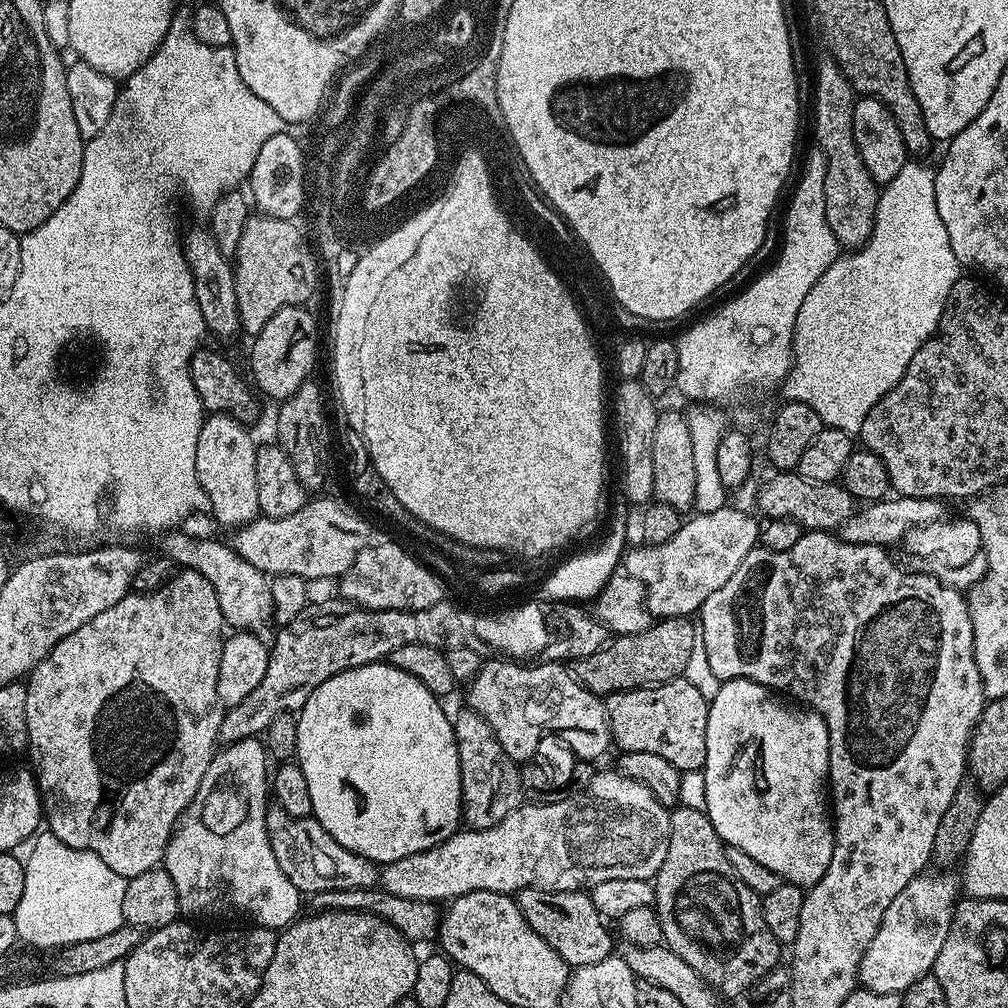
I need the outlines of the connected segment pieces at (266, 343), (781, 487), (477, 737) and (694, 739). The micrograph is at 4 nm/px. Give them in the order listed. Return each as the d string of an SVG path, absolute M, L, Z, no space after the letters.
M286 308L278 310L266 326L251 341L252 343L252 378L255 389L261 397L269 396L275 402L288 400L313 375L312 367L316 364L316 331L318 325L304 312Z
M776 470L771 473L773 476L769 478L768 481L765 482L764 485L760 484L758 491L756 493L756 502L755 507L758 509L759 515L761 517L767 518L769 520L777 520L778 518L790 518L794 522L798 522L801 526L801 529L811 530L814 532L832 532L833 530L838 530L842 526L842 522L846 522L851 518L853 512L856 511L858 504L855 499L853 499L852 495L847 492L842 483L840 482L818 482L818 481L808 481L806 478L799 475L796 470Z
M467 706L461 708L461 712L452 720L452 729L460 759L464 803L462 820L469 829L489 828L502 822L502 818L506 818L506 814L519 808L525 799L526 791L521 780L521 769L517 761L510 759L506 750L502 750L486 718L482 718L482 714L478 714L473 708Z
M683 678L659 684L653 688L635 688L629 692L612 692L603 697L604 709L608 715L608 729L612 735L612 744L620 747L621 753L645 752L658 754L666 758L682 774L698 772L706 762L706 722L708 721L709 700L698 694L697 688Z

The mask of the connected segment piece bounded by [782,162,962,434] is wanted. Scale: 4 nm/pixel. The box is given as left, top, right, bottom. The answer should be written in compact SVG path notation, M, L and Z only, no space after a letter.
M915 162L904 164L902 170L898 170L898 175L889 184L880 188L874 230L868 238L868 243L863 248L837 256L833 264L826 270L826 274L822 274L822 278L818 278L818 282L814 282L814 290L810 290L810 294L806 294L806 299L802 301L802 310L798 310L798 318L792 335L792 368L789 369L788 376L785 377L782 385L783 399L794 403L806 403L818 414L824 426L837 428L849 434L859 433L866 414L870 413L874 404L900 381L902 374L906 374L906 366L910 366L910 358L914 358L914 354L918 354L921 346L936 333L936 328L940 325L946 298L950 294L954 282L962 275L962 265L954 258L954 250L950 250L950 234L946 234L946 226L942 226L942 218L938 218L938 202L934 194L935 185L936 173L931 167L928 169L926 165L915 164Z

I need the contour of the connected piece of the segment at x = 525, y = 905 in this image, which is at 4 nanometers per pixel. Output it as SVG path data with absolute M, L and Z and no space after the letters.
M524 888L514 896L526 922L573 969L602 962L613 955L612 936L608 933L605 917L600 915L587 891L551 892Z

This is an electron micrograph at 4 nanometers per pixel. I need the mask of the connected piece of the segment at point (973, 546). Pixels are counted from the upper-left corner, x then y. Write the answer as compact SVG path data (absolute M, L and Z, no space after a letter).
M961 518L953 524L944 522L927 524L919 530L908 533L902 547L908 555L907 567L913 572L922 572L934 577L941 584L949 588L967 590L984 576L988 569L988 559L983 550L978 550L976 524L973 520Z

